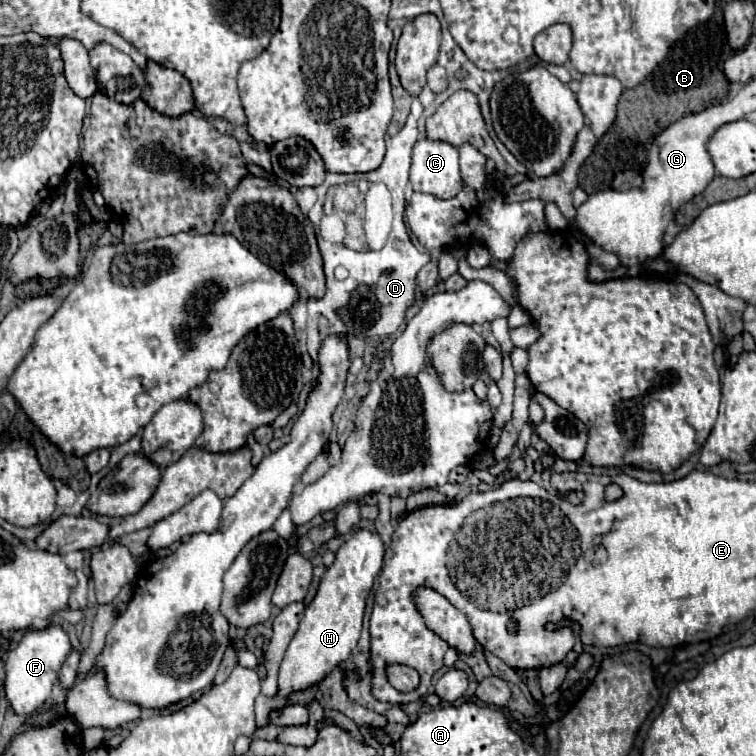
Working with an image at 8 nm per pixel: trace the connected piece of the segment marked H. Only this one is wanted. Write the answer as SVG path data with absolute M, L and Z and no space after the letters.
M357 529L351 539L339 547L333 565L327 567L325 575L321 577L319 591L299 623L299 631L287 647L279 669L277 695L273 699L259 695L255 701L255 715L259 727L267 725L267 717L273 709L281 709L285 705L289 693L319 683L325 675L331 673L333 667L337 667L337 663L345 661L351 655L361 635L361 621L367 597L371 593L375 577L383 567L383 555L385 545L381 535L377 531L367 529Z

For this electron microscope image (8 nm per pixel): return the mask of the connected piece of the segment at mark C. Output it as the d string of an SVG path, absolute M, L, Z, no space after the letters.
M421 135L413 147L409 181L413 191L429 193L437 199L453 199L465 187L457 149L449 143L429 141Z

